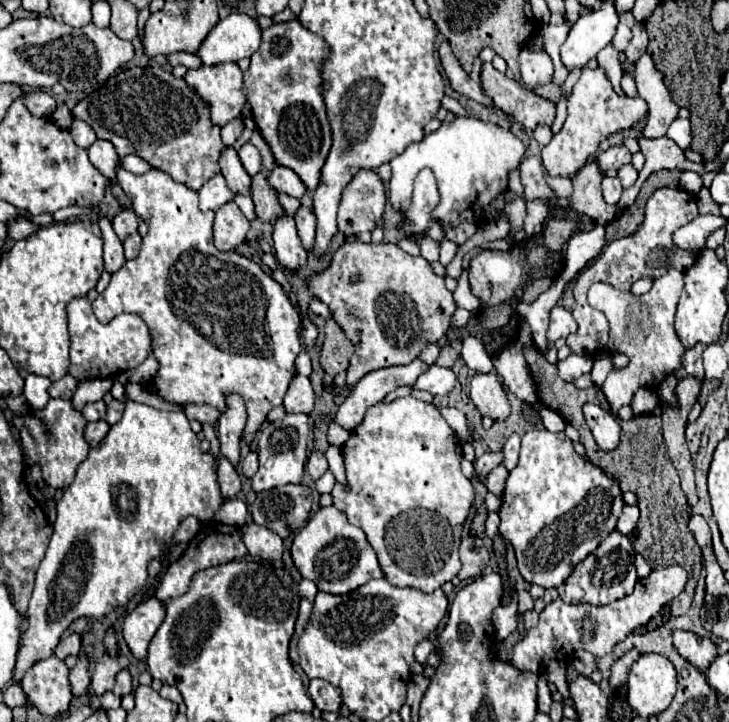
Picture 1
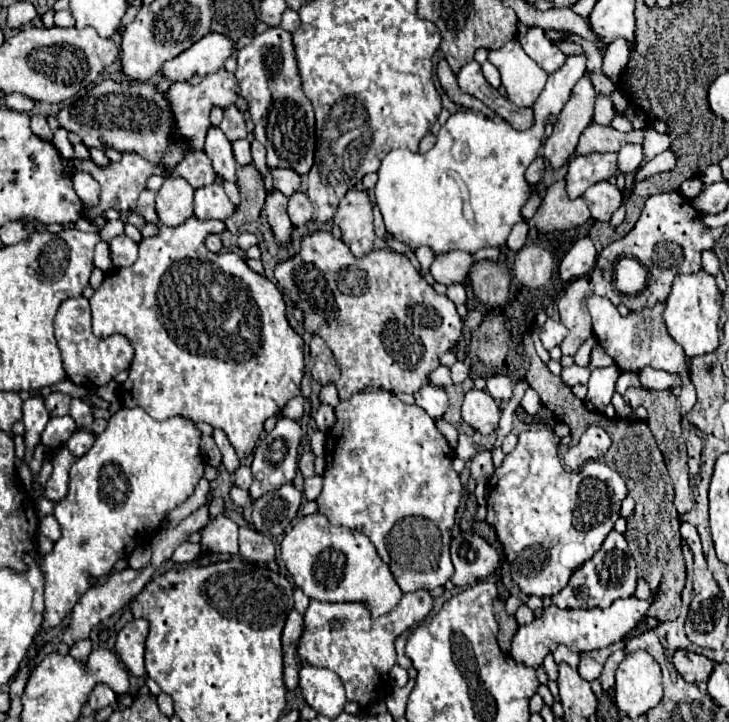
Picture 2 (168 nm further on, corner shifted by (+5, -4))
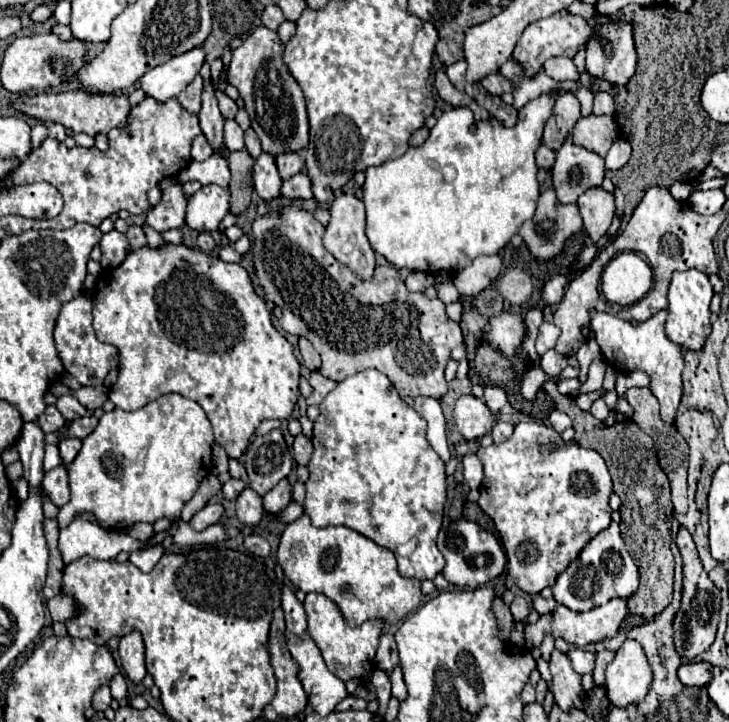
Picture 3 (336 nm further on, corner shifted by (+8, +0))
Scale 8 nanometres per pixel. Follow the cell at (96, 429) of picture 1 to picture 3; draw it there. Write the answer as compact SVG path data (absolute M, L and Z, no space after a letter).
M64 438L64 440L60 440L58 448L60 448L62 462L64 462L66 466L76 458L76 454L80 452L80 446L82 446L82 440L78 440L78 438Z

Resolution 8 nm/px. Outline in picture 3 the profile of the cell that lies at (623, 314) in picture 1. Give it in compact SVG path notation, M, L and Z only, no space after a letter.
M662 310L648 318L642 324L632 326L626 320L620 320L608 312L590 312L590 326L596 332L596 344L600 346L600 352L604 360L614 366L620 372L634 372L642 370L650 376L650 392L654 398L660 402L660 418L666 424L674 424L678 404L682 398L682 368L684 368L684 356L682 348L674 344L666 332L664 332L664 322L668 318L668 312Z

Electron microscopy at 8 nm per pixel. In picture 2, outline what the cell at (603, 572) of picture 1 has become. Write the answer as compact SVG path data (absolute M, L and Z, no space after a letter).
M611 530L605 538L601 550L587 560L581 568L577 568L569 580L569 584L553 596L553 604L559 608L575 610L575 608L607 608L617 598L629 598L635 594L637 586L637 568L631 558L631 550L623 534Z

